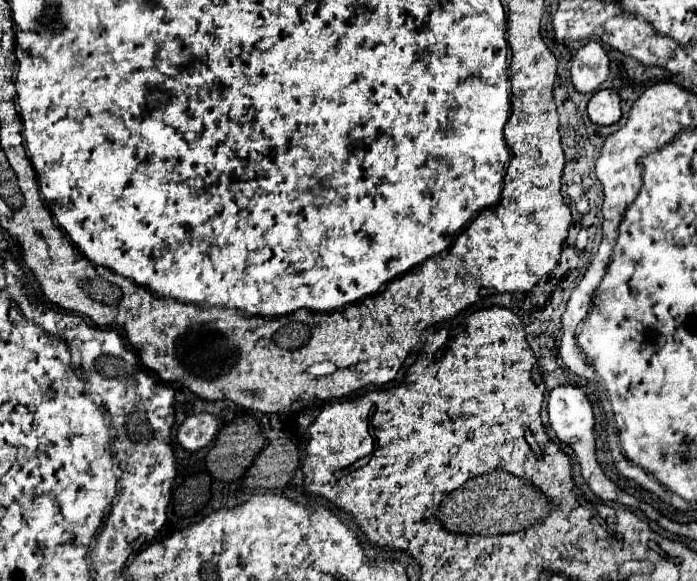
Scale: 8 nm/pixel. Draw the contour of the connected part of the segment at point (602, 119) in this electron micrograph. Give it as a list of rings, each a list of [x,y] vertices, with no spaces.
[[[599,90],[587,104],[593,124],[615,124],[621,118],[621,98],[615,90]]]

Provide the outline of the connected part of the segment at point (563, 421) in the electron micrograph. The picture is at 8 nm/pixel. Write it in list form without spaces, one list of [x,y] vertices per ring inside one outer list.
[[[571,384],[553,388],[551,394],[549,394],[549,400],[547,400],[547,414],[549,414],[551,430],[555,432],[555,436],[557,436],[563,444],[567,444],[567,446],[575,452],[575,458],[577,458],[577,462],[579,462],[579,466],[581,466],[581,478],[589,484],[589,488],[593,490],[593,494],[595,494],[599,500],[603,500],[603,502],[619,502],[619,504],[625,504],[625,506],[631,506],[631,508],[633,508],[633,506],[635,506],[635,508],[643,508],[643,512],[645,512],[651,520],[655,520],[655,522],[657,522],[657,520],[661,522],[663,518],[666,518],[659,514],[657,510],[653,510],[653,508],[641,504],[639,500],[635,500],[633,496],[625,494],[625,492],[619,490],[609,478],[605,478],[605,474],[603,474],[603,470],[601,470],[601,466],[597,464],[597,458],[595,458],[595,436],[593,436],[595,418],[593,418],[593,410],[591,410],[591,404],[589,404],[587,396],[585,396],[579,388],[571,386]]]

